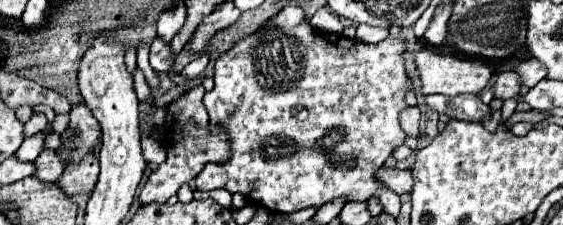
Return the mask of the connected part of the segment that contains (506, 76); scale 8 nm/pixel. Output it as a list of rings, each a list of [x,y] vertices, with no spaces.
[[[504,71],[494,77],[494,97],[500,97],[504,101],[518,97],[520,87],[522,87],[522,79],[514,71]]]

